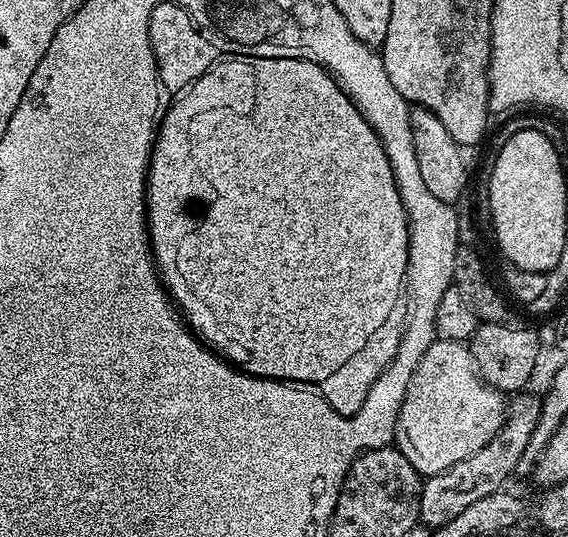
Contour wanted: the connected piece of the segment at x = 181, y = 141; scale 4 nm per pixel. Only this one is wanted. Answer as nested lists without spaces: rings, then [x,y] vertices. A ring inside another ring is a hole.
[[[252,57],[247,60],[245,68],[231,68],[229,63],[221,60],[178,98],[181,99],[169,111],[166,109],[160,119],[147,175],[147,229],[164,285],[174,303],[185,298],[189,305],[184,314],[187,322],[189,317],[188,325],[197,326],[196,333],[210,347],[225,350],[221,351],[224,357],[244,373],[260,375],[264,371],[261,369],[271,362],[270,354],[277,354],[280,367],[277,371],[273,368],[266,370],[266,377],[294,384],[316,384],[337,365],[345,362],[347,357],[325,336],[329,332],[337,332],[337,326],[351,326],[355,322],[363,324],[363,318],[375,318],[377,330],[381,320],[389,314],[390,307],[394,306],[398,289],[407,282],[405,269],[409,267],[409,219],[403,216],[397,181],[393,178],[391,164],[381,142],[359,108],[355,108],[352,100],[339,88],[337,81],[327,71],[305,66],[305,62],[275,59],[272,62],[259,62]],[[357,210],[373,210],[373,218],[357,218]],[[221,266],[253,268],[245,278],[241,270],[237,270],[237,274],[233,274],[233,270],[225,270],[225,274],[221,274]]]

